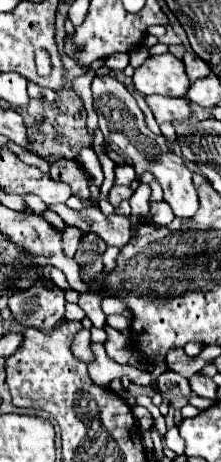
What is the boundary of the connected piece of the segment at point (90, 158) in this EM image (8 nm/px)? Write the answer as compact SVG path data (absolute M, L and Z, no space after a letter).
M82 147L80 153L78 153L76 157L78 157L78 161L82 161L82 163L84 163L84 167L88 167L88 169L92 171L92 179L94 179L96 187L100 187L100 185L102 185L104 175L102 175L100 161L98 161L98 157L96 157L94 149L92 149L92 147Z

